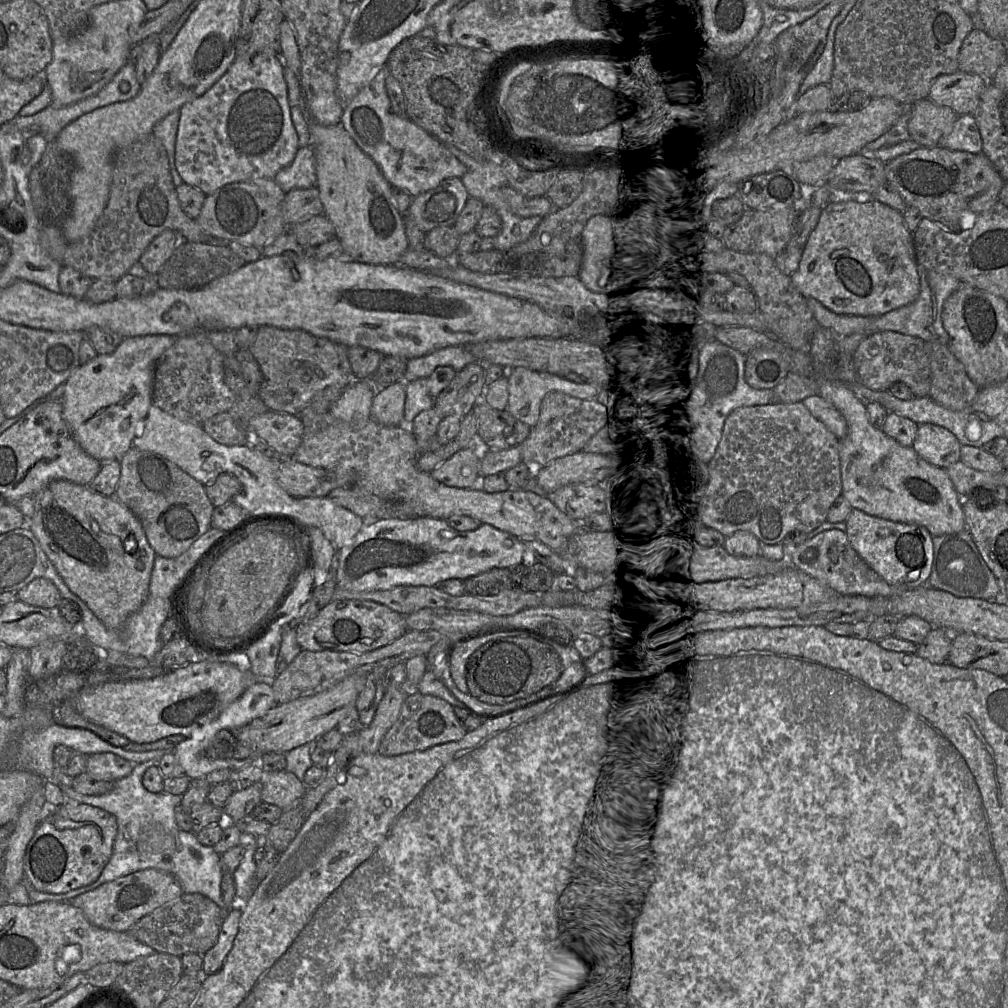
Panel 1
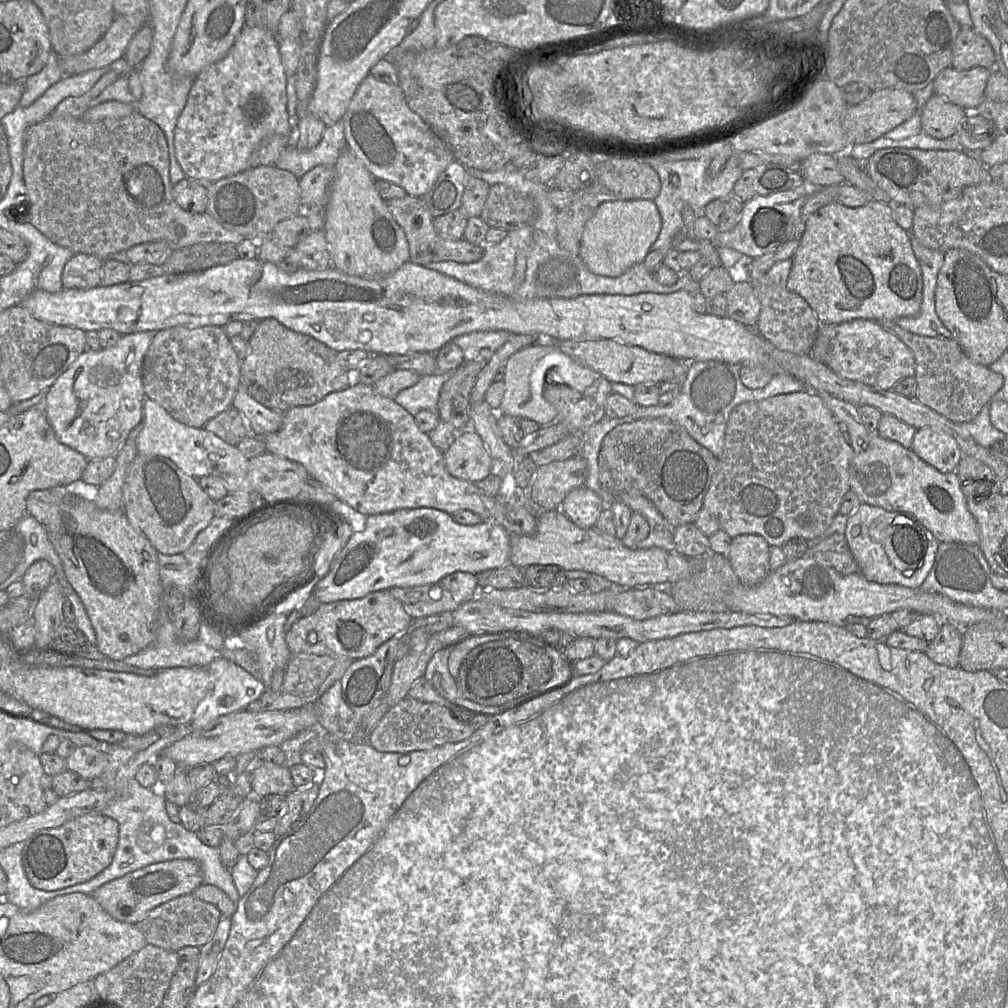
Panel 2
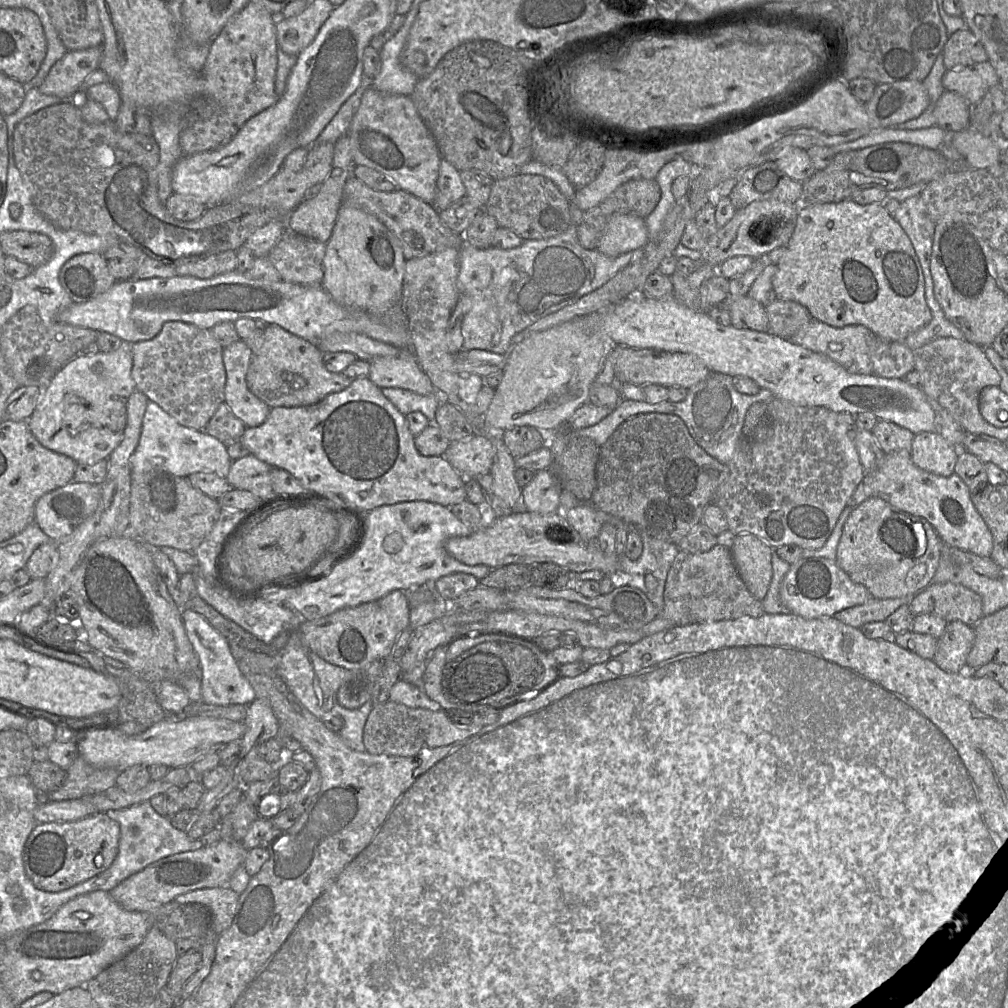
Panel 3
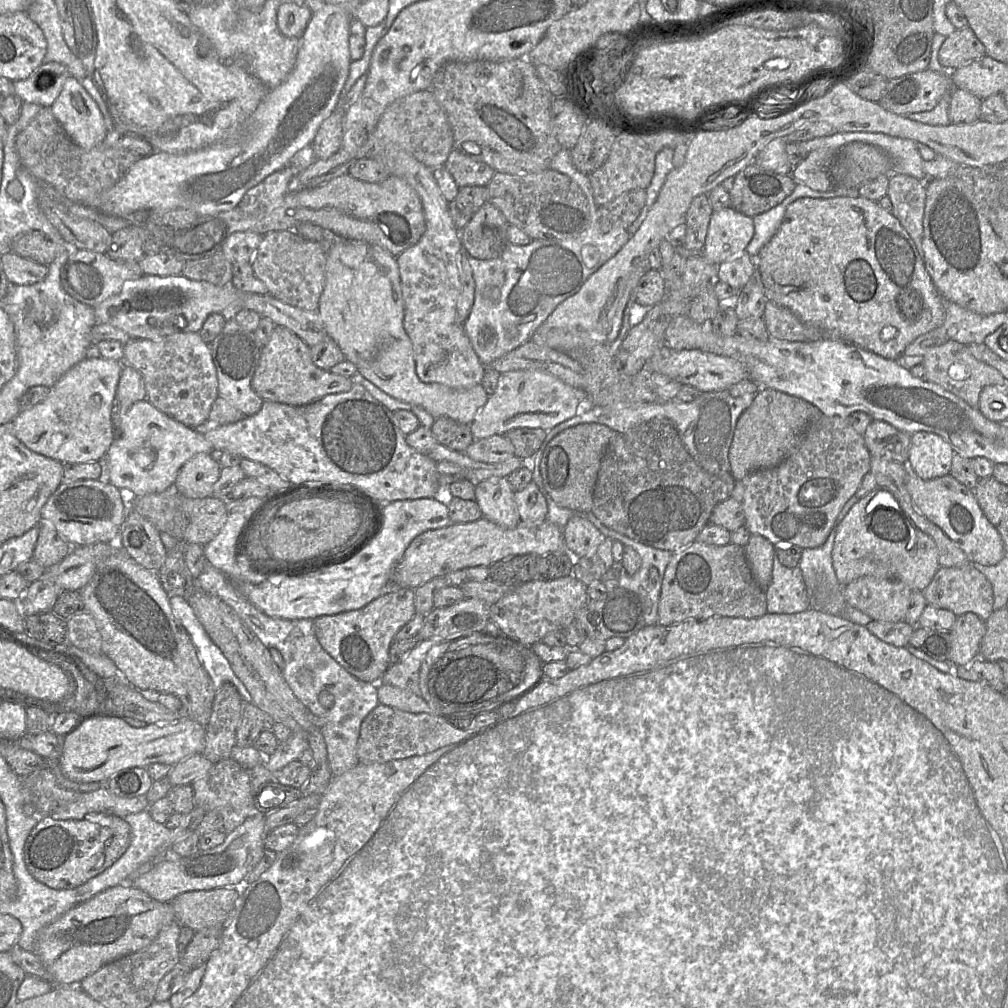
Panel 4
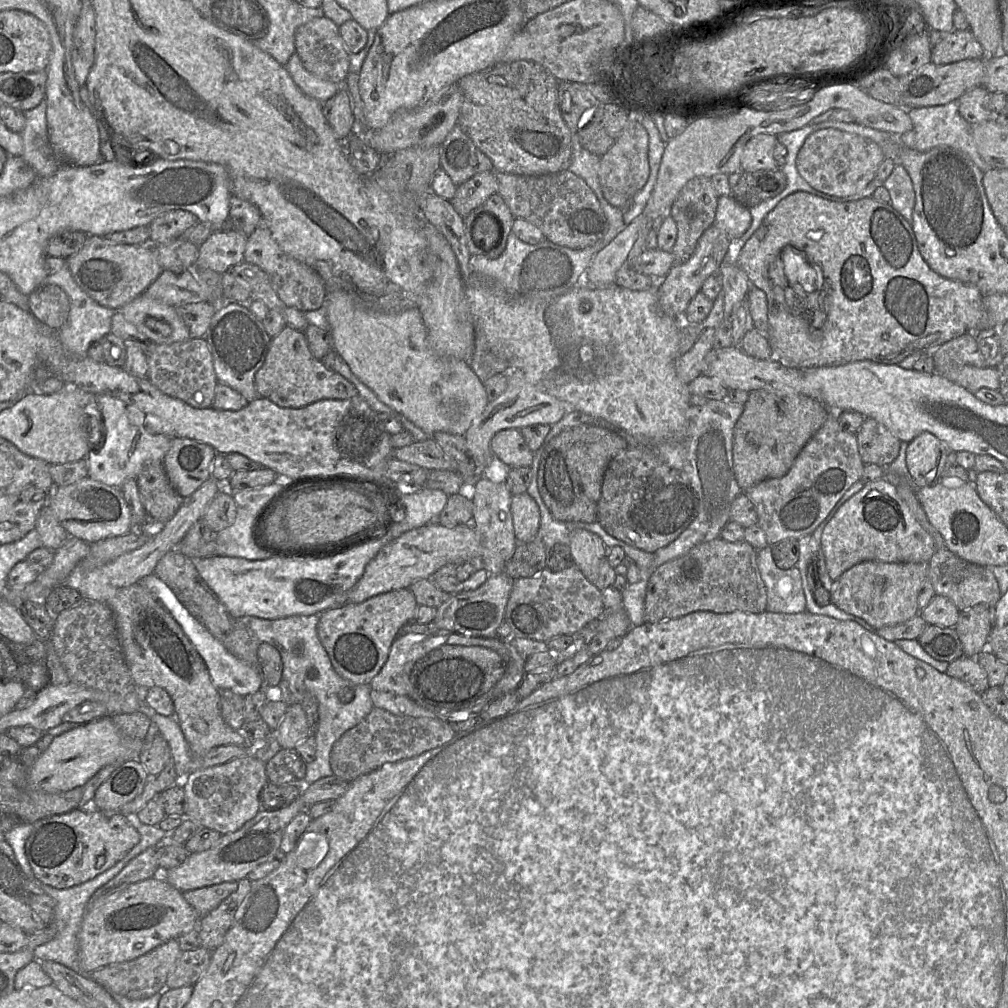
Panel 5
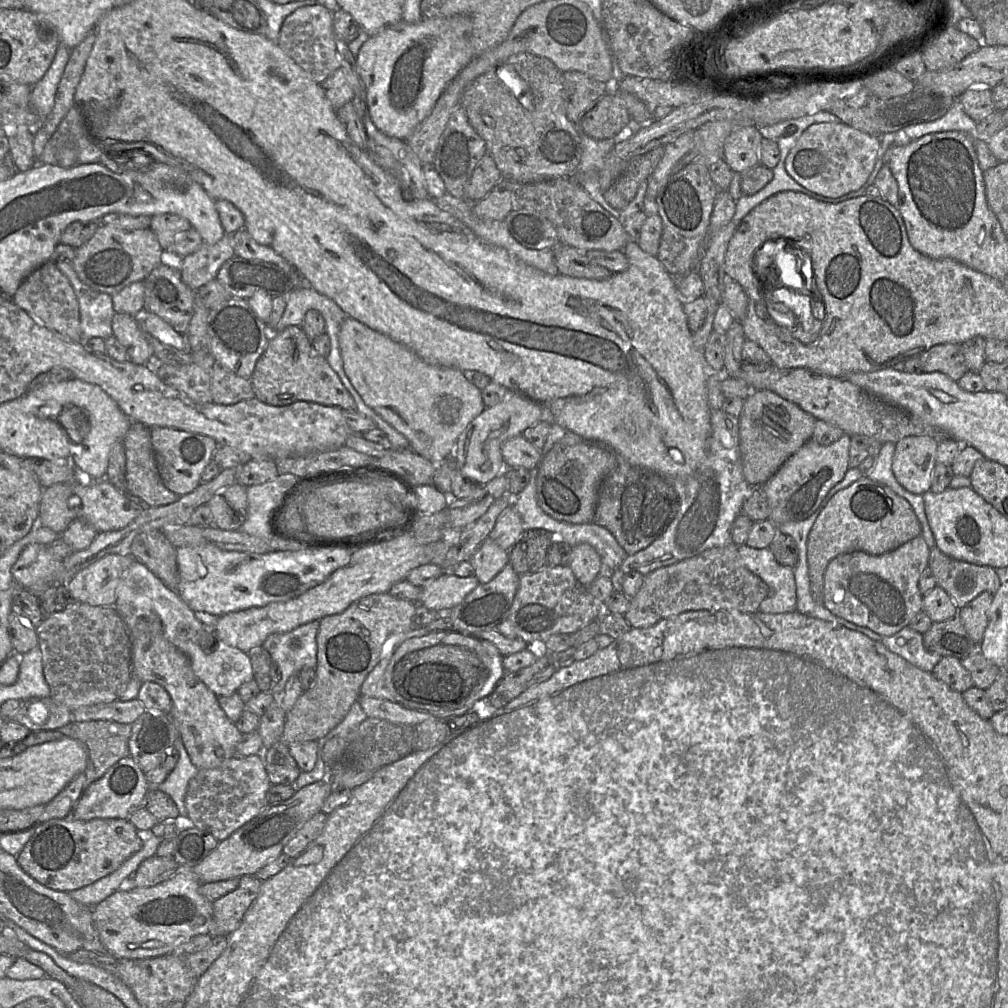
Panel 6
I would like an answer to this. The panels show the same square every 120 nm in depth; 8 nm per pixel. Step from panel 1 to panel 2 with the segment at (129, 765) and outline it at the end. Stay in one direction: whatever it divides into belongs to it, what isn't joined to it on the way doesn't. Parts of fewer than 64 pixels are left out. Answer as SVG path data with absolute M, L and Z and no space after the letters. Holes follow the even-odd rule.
M91 746L76 747L65 759L67 770L78 773L85 779L97 778L108 764L106 750L98 750Z

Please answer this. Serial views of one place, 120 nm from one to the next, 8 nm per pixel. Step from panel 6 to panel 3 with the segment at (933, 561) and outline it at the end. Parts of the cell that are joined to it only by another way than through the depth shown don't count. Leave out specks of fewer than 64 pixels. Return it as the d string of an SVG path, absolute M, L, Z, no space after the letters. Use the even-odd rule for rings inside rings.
M952 582L931 583L910 598L914 616L932 614L947 622L959 620L974 626L983 617L982 599L969 588Z

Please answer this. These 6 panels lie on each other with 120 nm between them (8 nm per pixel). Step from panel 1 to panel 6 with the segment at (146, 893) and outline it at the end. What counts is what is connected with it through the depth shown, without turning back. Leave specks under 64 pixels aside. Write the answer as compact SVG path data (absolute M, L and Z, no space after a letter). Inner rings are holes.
M321 780L301 788L281 804L266 805L256 817L220 841L207 857L192 868L192 871L201 884L255 875L267 863L276 859L303 825L321 811L325 799L331 792L330 782Z

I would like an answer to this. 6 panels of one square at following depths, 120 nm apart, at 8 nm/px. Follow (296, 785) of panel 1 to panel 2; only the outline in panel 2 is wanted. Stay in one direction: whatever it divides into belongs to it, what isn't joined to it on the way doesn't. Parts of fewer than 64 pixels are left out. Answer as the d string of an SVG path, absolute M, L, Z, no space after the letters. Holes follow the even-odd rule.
M256 763L251 768L253 796L269 794L287 796L295 790L290 770L284 766Z

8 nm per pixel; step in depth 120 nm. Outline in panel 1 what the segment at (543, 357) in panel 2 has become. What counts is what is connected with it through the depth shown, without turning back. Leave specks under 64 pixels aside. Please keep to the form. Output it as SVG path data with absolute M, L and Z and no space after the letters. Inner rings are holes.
M525 367L508 368L509 398L506 410L517 419L534 427L540 419L544 397L552 391L560 391L577 397L598 394L598 383L594 381L576 382L549 372L535 371Z

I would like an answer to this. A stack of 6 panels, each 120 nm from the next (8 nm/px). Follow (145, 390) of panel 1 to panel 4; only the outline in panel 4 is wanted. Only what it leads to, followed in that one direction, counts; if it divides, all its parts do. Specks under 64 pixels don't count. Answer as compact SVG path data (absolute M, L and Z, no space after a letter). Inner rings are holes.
M85 358L60 378L45 400L20 411L11 422L15 436L33 452L63 464L101 461L115 438L113 406L122 368L122 361Z

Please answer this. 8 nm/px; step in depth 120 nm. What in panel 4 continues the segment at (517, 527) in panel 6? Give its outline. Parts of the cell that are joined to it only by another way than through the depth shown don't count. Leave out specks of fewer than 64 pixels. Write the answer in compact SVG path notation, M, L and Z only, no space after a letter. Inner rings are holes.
M534 482L514 492L514 500L521 524L539 525L547 519L547 501Z

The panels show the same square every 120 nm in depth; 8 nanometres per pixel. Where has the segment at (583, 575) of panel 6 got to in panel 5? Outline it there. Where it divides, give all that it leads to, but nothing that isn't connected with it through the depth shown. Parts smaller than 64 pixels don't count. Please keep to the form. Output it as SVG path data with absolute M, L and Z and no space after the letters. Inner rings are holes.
M587 530L573 531L567 544L574 566L581 572L595 571L599 563L607 558L607 548L602 539Z

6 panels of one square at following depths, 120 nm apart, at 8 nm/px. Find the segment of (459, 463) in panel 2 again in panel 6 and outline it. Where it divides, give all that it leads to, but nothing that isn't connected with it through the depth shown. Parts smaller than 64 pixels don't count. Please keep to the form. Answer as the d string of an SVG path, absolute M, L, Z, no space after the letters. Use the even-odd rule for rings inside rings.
M523 435L510 438L501 448L505 466L508 468L534 469L540 462L542 454Z

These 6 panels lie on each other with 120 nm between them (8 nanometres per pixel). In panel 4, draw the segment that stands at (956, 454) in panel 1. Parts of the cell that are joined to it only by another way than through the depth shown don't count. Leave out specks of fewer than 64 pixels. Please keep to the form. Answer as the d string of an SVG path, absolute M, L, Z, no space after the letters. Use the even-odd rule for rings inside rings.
M918 431L911 436L907 463L919 478L932 480L950 473L953 455L942 437Z

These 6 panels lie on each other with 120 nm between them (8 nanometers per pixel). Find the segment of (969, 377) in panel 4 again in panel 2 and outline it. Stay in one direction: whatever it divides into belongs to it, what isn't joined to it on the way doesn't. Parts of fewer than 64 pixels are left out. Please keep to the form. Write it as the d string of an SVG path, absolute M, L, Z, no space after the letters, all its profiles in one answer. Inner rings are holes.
M879 321L879 324L904 342L914 355L914 377L917 382L915 400L948 420L957 424L972 421L1001 389L1002 375L971 360L953 338L916 335L892 321Z

